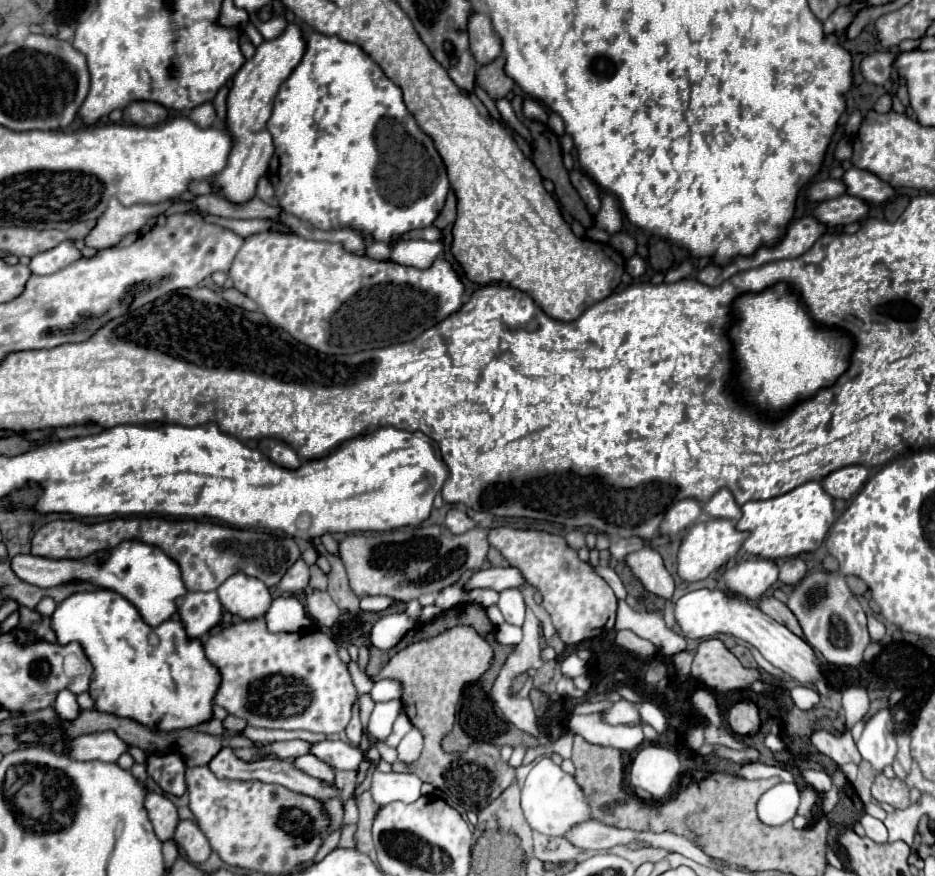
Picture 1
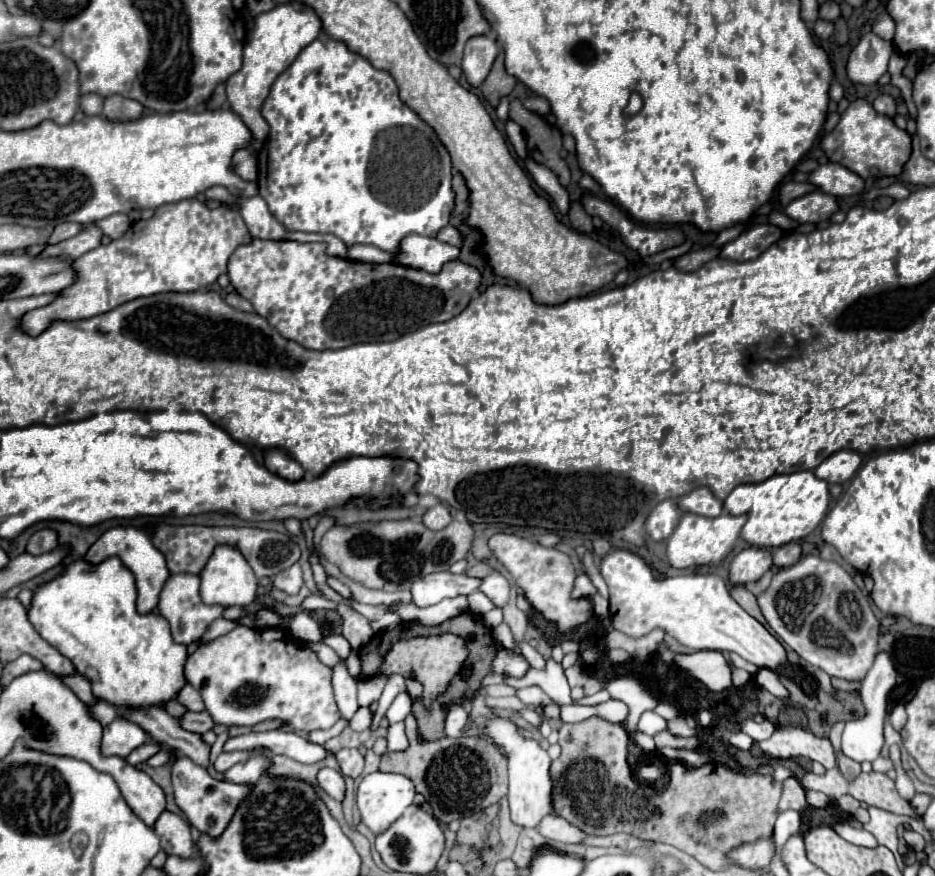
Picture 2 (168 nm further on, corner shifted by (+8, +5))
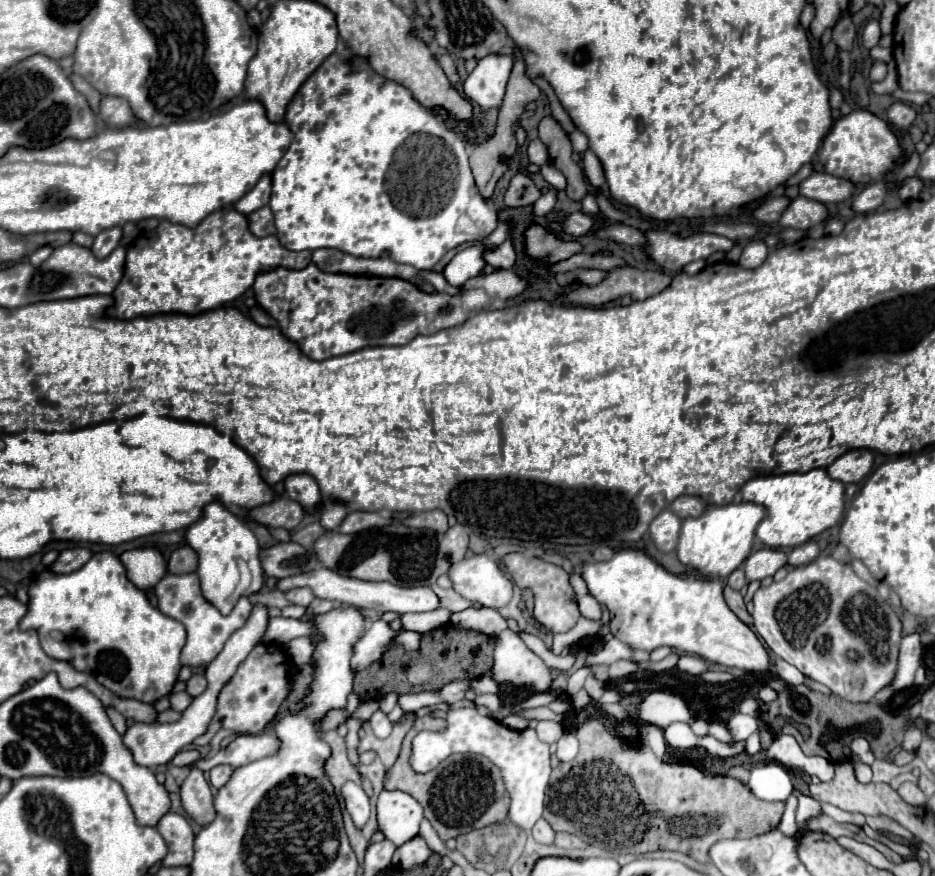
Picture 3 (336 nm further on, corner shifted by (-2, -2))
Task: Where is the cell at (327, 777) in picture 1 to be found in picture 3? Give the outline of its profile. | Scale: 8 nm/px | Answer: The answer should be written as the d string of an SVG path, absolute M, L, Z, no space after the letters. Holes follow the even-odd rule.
M346 782L342 786L342 796L346 802L346 810L350 812L354 824L358 828L362 828L370 816L370 800L366 796L366 792L362 790L360 784L356 782Z

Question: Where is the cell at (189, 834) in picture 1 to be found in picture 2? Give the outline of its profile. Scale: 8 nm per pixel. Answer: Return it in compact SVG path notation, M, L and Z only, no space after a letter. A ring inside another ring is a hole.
M164 811L154 823L154 833L160 837L160 847L166 851L166 855L190 857L194 853L190 825L176 813Z

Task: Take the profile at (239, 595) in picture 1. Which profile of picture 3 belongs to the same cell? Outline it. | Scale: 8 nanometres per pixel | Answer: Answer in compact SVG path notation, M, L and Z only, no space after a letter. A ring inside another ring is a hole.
M218 502L208 504L204 508L204 518L194 522L188 528L186 540L198 552L198 570L196 570L196 574L200 578L202 594L222 614L228 614L234 608L234 602L230 602L230 596L236 590L236 584L240 580L238 560L244 560L248 564L250 572L252 572L252 584L244 592L244 596L252 596L252 594L260 592L260 588L264 586L264 574L262 574L260 560L258 560L260 546L258 546L258 540L256 540L254 532L238 516L234 516L228 508L224 508L222 504L218 504Z

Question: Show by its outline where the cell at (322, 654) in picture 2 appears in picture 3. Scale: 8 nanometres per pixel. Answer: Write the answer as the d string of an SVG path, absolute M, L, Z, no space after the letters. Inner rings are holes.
M294 638L292 642L288 642L288 654L292 664L300 670L302 666L312 666L314 660L314 650L316 644L312 638Z

